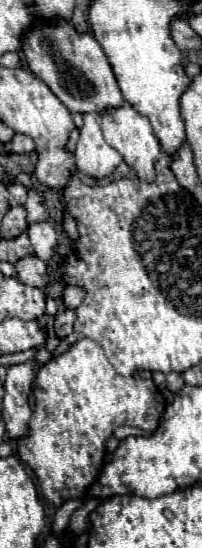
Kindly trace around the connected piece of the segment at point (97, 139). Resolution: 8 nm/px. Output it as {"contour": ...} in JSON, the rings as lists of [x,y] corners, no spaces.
{"contour":[[[87,113],[85,123],[81,127],[81,135],[75,149],[75,165],[83,175],[89,177],[107,177],[115,171],[115,167],[123,161],[121,155],[105,143],[99,127],[99,115]]]}

